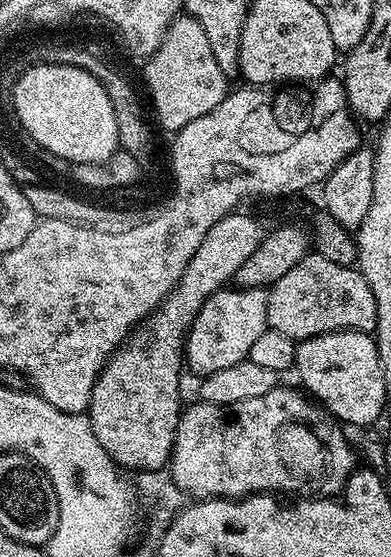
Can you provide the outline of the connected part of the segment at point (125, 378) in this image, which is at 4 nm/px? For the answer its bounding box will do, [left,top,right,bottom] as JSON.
[87,213,266,473]

